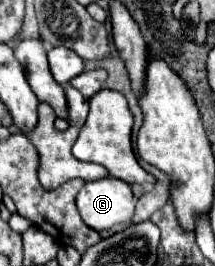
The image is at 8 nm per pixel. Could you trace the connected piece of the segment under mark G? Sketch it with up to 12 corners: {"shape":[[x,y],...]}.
{"shape":[[115,177],[77,193],[81,219],[95,231],[133,217],[131,185]]}

